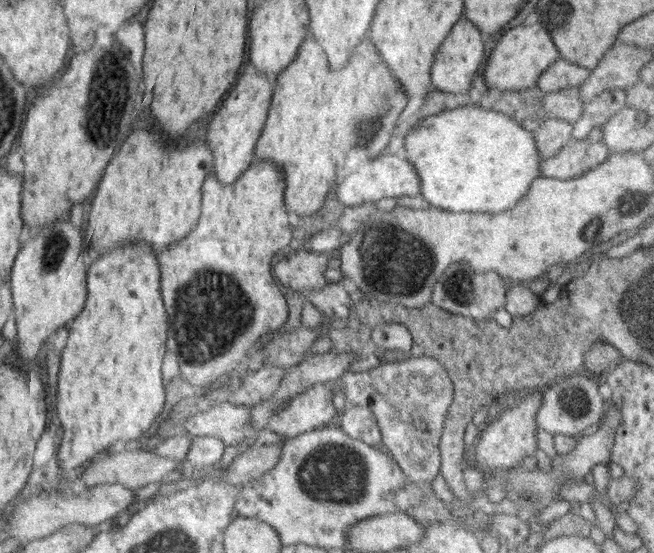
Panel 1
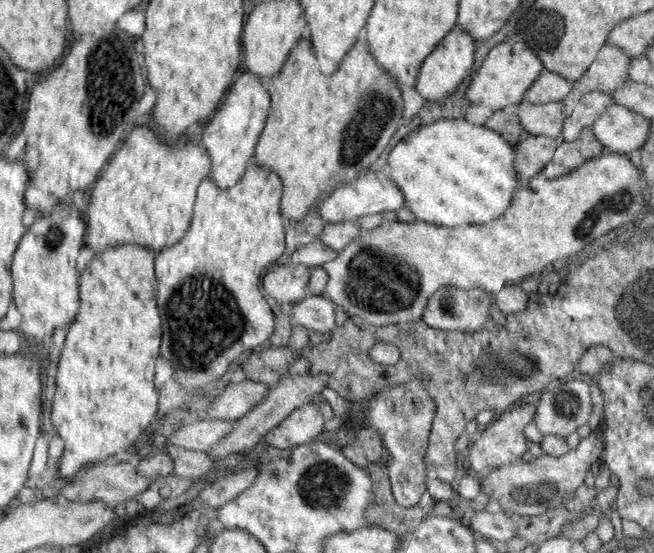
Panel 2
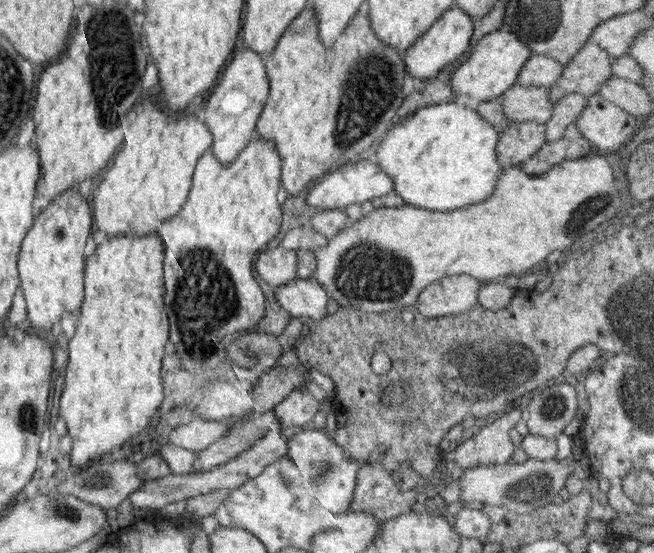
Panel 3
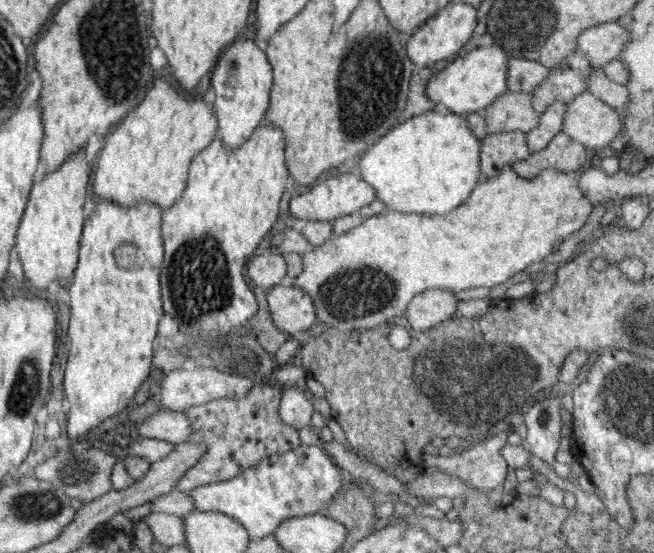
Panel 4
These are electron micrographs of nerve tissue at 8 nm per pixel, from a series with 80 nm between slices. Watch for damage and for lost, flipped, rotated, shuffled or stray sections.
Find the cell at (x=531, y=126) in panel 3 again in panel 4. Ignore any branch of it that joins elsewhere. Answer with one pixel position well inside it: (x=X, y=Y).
(x=501, y=150)

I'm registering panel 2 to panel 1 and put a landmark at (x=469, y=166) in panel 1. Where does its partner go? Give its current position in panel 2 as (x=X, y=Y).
(x=463, y=181)

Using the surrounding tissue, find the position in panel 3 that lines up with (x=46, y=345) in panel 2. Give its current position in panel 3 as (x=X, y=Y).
(x=53, y=346)

